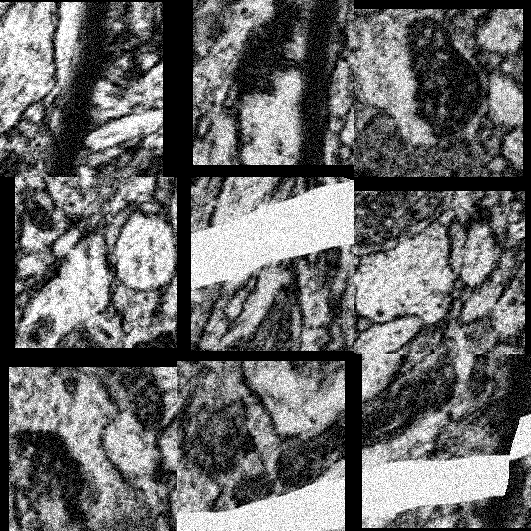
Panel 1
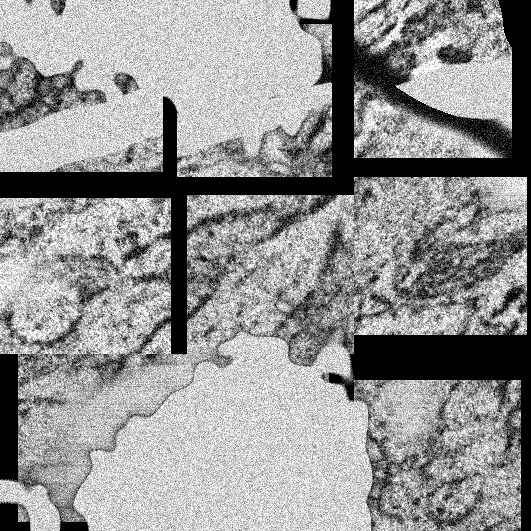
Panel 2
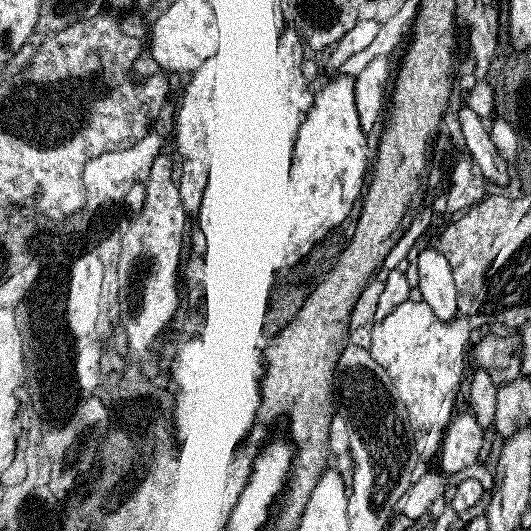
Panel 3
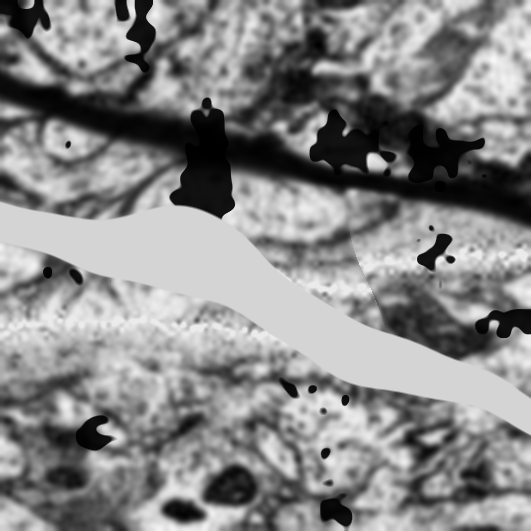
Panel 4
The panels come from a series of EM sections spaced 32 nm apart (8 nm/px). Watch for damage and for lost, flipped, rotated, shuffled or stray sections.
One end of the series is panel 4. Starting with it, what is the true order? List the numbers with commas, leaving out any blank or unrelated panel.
4, 2, 1, 3

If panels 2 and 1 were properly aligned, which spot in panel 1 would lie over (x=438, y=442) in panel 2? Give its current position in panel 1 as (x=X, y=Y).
(x=462, y=288)

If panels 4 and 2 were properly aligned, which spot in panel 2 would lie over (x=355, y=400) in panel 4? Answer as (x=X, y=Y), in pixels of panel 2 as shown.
(x=395, y=311)

